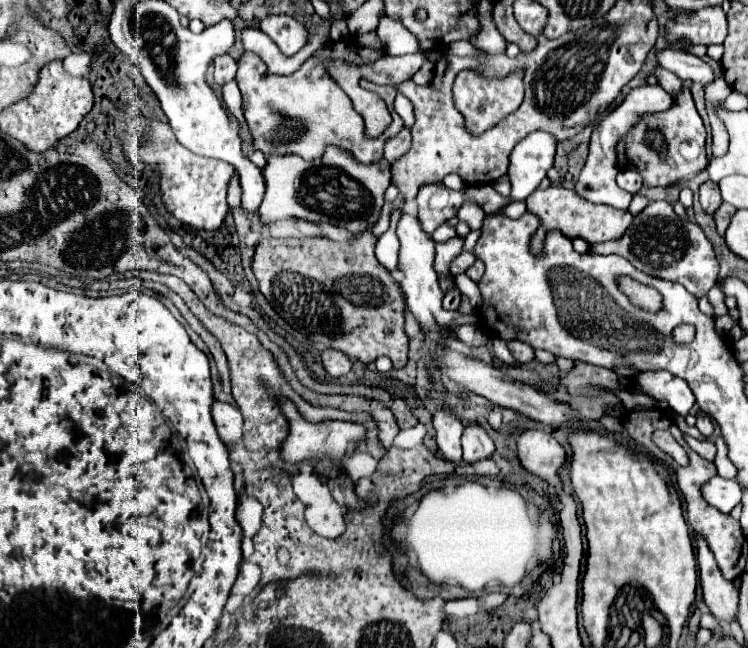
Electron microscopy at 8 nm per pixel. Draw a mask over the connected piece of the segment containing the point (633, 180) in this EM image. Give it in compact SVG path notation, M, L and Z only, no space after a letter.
M622 169L620 173L618 173L618 185L622 187L622 189L626 189L628 193L638 193L640 191L640 187L642 187L642 183L640 183L640 177L632 171L632 169Z

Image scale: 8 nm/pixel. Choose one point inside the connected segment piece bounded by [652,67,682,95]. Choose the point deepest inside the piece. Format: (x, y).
(667, 79)

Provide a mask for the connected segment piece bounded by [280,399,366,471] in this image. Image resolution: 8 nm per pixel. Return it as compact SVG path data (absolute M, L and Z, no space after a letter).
M280 399L280 407L284 411L284 415L290 421L290 435L286 437L282 451L280 451L280 463L284 469L292 471L296 469L300 463L318 457L318 455L328 455L338 467L342 465L342 461L348 457L348 447L356 447L358 441L364 439L364 427L358 423L346 423L346 421L324 421L324 423L308 423L304 421L296 407L288 401L288 399Z

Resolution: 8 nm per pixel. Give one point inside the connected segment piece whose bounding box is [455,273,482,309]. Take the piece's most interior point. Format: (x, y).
(467, 287)

